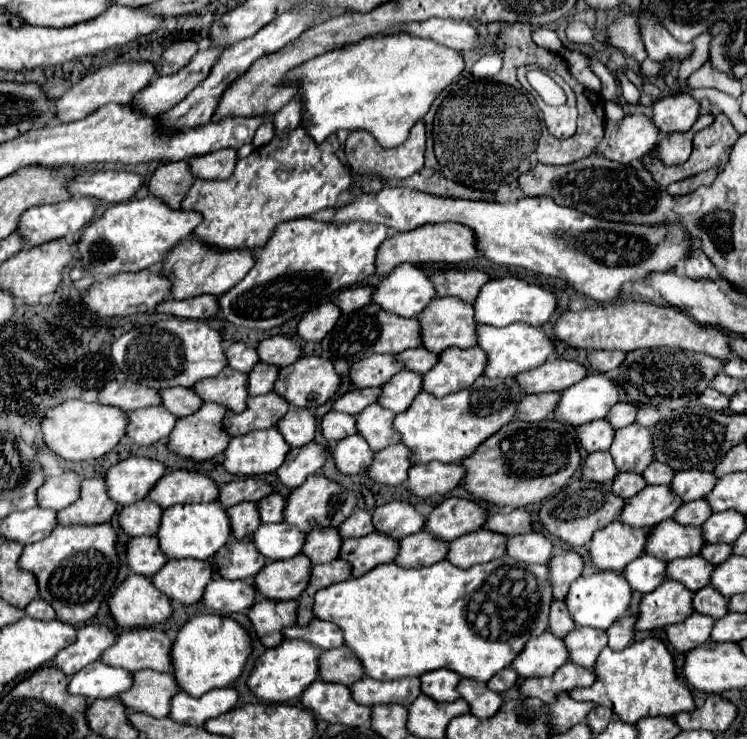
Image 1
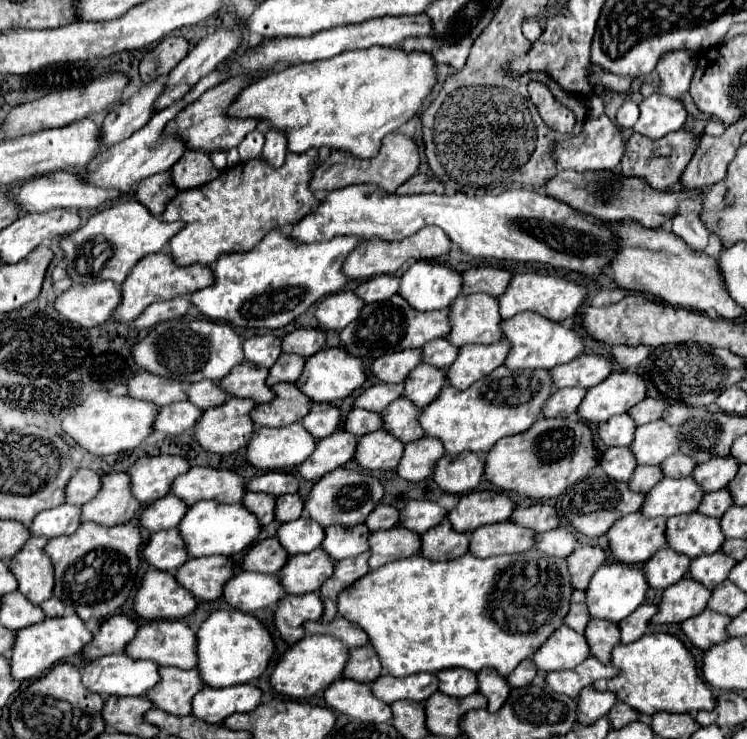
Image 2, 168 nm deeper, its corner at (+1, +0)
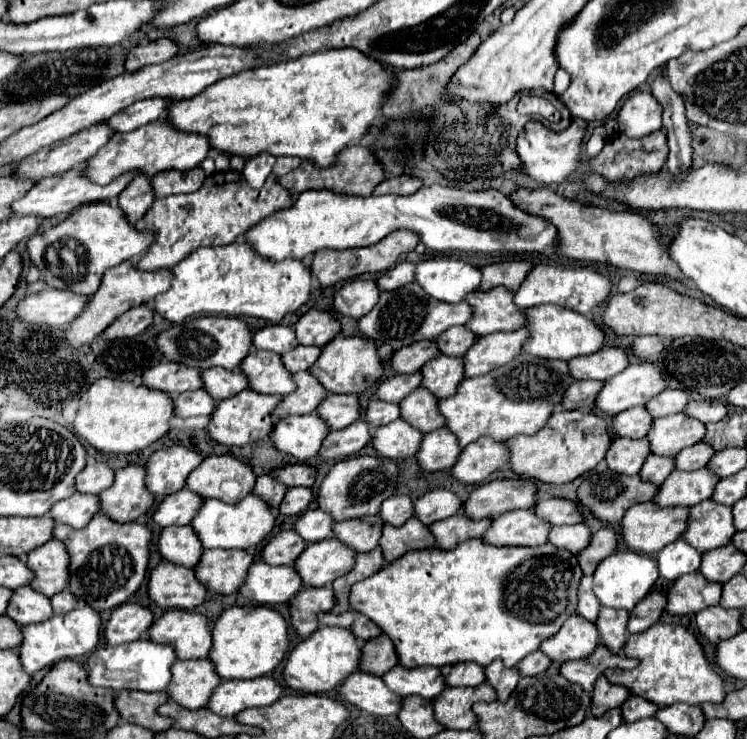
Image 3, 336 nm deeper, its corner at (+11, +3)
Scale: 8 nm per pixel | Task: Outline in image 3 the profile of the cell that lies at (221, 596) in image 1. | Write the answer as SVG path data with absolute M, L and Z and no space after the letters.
M253 562L237 594L253 604L273 606L279 602L289 602L301 588L303 584L293 566L269 566L265 562Z

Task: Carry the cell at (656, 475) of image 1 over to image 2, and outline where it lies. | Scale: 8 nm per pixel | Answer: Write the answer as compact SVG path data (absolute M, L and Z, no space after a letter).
M675 453L675 455L671 455L669 459L665 459L663 463L661 463L661 467L663 467L663 473L667 475L667 477L687 477L687 475L691 475L693 473L693 469L697 467L697 463L695 463L695 459L691 459L689 455L683 455L683 453Z

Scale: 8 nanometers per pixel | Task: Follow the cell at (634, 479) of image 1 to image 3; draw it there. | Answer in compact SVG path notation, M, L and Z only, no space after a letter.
M649 456L647 460L645 460L645 464L641 466L641 472L639 472L639 476L641 476L641 480L643 482L651 482L651 484L661 484L667 476L669 476L669 472L673 470L673 458L665 458L665 456Z

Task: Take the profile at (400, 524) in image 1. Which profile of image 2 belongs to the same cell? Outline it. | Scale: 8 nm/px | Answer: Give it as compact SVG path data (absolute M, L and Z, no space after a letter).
M411 501L401 509L399 525L423 535L427 529L439 525L445 517L447 517L447 509L439 507L435 501Z

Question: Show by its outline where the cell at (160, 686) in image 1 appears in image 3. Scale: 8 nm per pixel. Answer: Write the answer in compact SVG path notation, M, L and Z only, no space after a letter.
M207 658L203 660L179 660L171 666L171 682L165 688L169 694L169 700L177 702L183 708L203 708L205 700L209 698L209 692L221 682L221 678L213 672L213 664L209 664Z

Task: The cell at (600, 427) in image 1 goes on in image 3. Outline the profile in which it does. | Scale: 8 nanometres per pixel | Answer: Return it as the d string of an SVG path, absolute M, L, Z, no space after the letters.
M633 406L613 416L611 430L617 438L627 436L627 438L637 440L637 438L645 438L645 432L649 432L649 422L653 422L653 418L645 412L645 408Z

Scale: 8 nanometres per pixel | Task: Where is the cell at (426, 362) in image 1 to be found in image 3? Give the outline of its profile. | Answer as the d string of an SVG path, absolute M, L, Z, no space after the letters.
M453 326L447 332L441 332L437 338L433 338L439 352L445 356L463 356L473 344L473 340L473 332L465 330L463 326Z

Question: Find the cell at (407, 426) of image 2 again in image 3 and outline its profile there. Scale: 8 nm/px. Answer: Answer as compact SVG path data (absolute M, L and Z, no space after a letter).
M417 388L407 394L399 402L399 410L401 418L423 434L433 432L445 424L441 420L441 414L437 412L437 398L433 398L433 394L429 394L429 390L425 388Z

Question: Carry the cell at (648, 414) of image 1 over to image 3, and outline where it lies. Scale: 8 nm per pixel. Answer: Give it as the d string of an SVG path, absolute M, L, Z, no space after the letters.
M699 400L699 402L689 402L683 408L683 414L707 424L707 422L717 422L723 416L727 416L727 408L717 400Z

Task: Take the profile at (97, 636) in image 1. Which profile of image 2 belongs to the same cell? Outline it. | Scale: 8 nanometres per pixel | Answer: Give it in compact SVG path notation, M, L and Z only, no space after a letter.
M113 615L101 623L99 633L85 647L83 655L89 659L95 659L99 655L123 653L127 643L131 643L131 639L135 637L137 629L139 629L139 625L133 619L129 619L125 615Z

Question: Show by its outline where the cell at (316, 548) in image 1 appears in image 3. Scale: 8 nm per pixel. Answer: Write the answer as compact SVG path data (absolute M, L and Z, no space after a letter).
M363 516L357 520L337 522L333 526L333 538L349 546L355 552L369 552L377 546L383 520L379 516Z

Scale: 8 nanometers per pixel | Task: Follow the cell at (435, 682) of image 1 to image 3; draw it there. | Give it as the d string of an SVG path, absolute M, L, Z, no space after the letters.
M451 664L451 666L441 666L441 674L445 678L447 686L479 686L485 680L483 668L477 664Z

